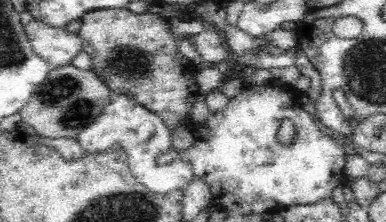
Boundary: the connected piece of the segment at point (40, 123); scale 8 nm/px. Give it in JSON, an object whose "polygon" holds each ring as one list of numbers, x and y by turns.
{"polygon":[[73,63,51,68,46,79,38,84,29,102,20,110,20,117,44,138,76,138,111,102,113,90,98,72,79,68]]}

